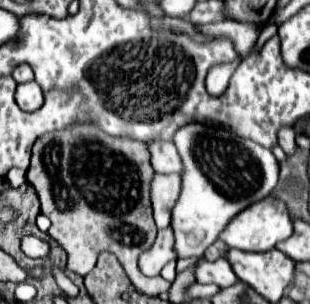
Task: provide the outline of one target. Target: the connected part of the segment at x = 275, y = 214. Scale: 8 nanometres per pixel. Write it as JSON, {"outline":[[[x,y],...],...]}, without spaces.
{"outline":[[[266,197],[230,221],[230,227],[226,227],[226,233],[222,233],[222,241],[228,247],[236,247],[240,251],[270,251],[280,241],[286,241],[292,235],[292,231],[294,231],[294,223],[290,219],[286,203],[274,197]]]}

